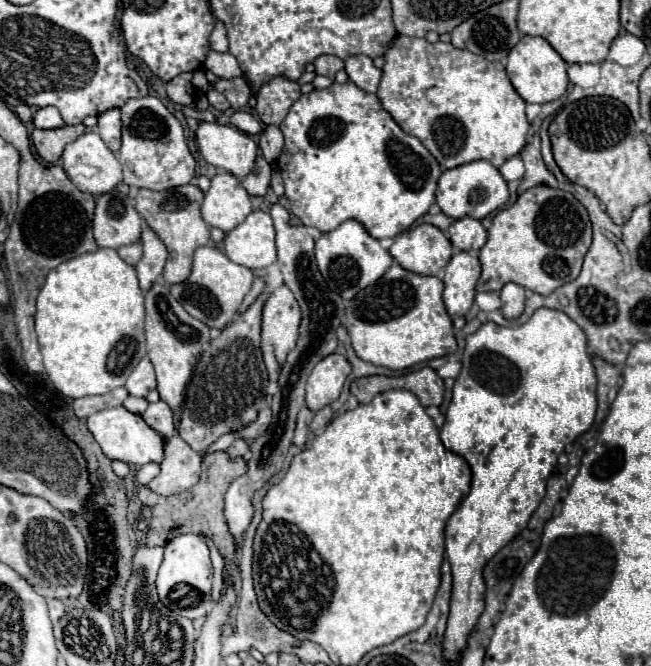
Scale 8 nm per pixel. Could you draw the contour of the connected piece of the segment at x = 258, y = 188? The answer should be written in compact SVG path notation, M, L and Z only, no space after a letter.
M258 156L256 168L246 178L242 178L242 184L250 196L266 196L270 188L270 172L270 164L262 156Z

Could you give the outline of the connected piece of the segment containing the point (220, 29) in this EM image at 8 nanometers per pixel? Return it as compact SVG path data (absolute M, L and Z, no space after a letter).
M216 22L216 28L210 34L210 48L214 52L228 52L228 36L226 26L222 26L222 22Z

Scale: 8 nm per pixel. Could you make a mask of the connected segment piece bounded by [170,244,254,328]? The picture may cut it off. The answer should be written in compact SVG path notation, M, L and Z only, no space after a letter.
M208 244L194 252L194 266L188 280L172 286L170 292L188 310L190 316L202 320L210 328L224 328L232 322L232 316L238 312L244 296L250 292L252 280L254 274L250 268L232 262L220 248Z

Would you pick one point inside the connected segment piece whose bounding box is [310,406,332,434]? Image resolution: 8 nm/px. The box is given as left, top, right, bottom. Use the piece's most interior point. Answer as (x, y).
(323, 416)

